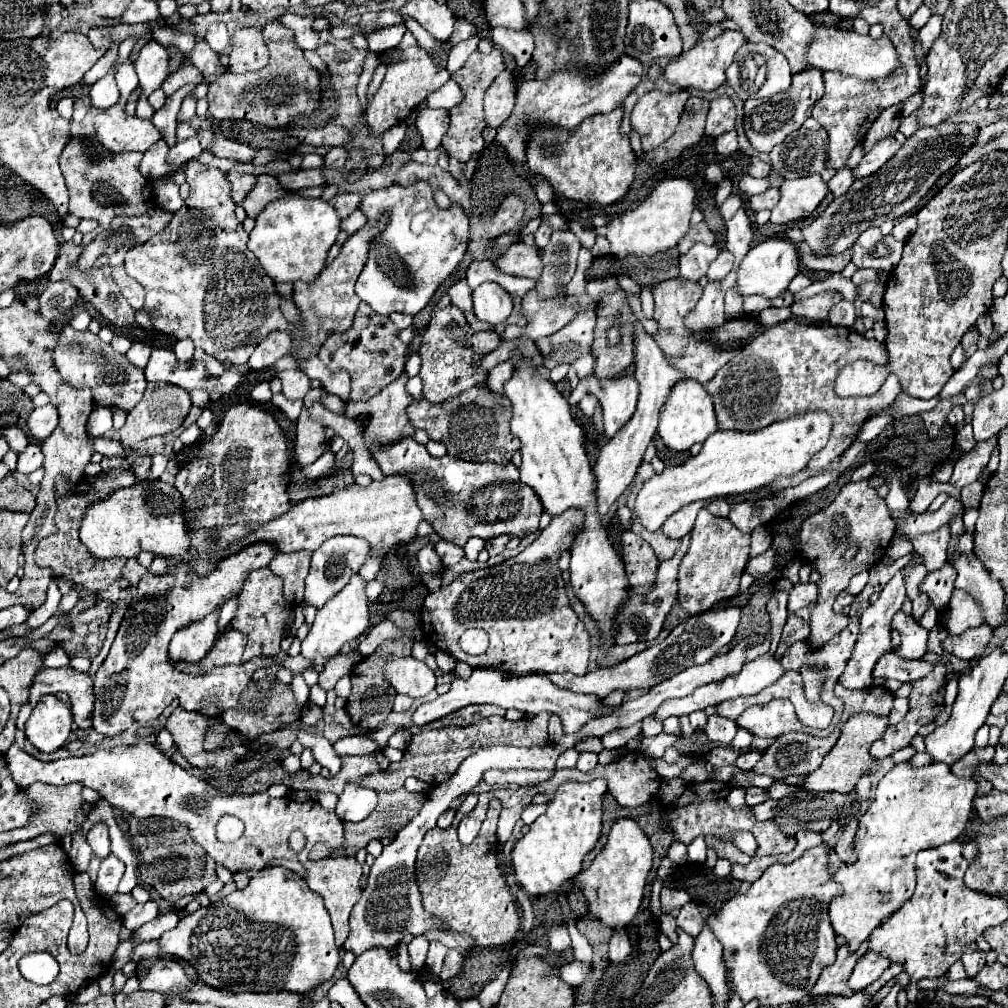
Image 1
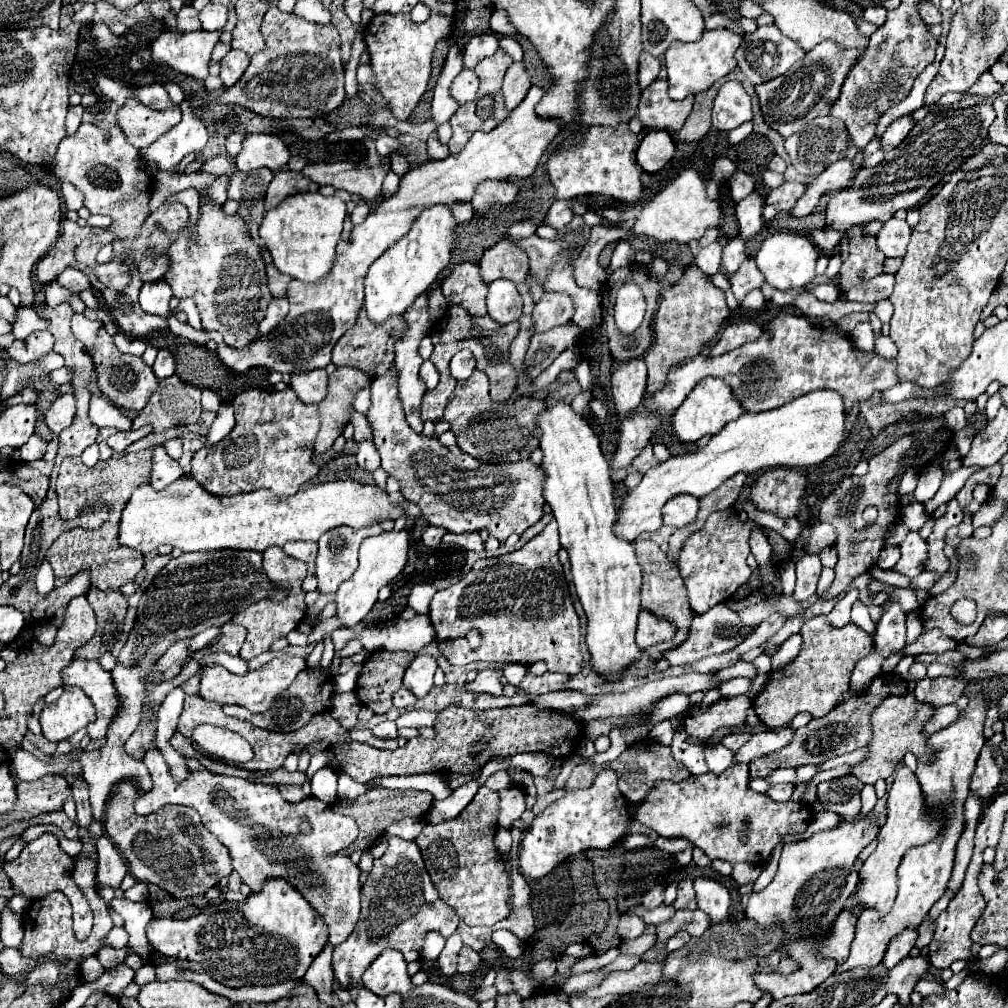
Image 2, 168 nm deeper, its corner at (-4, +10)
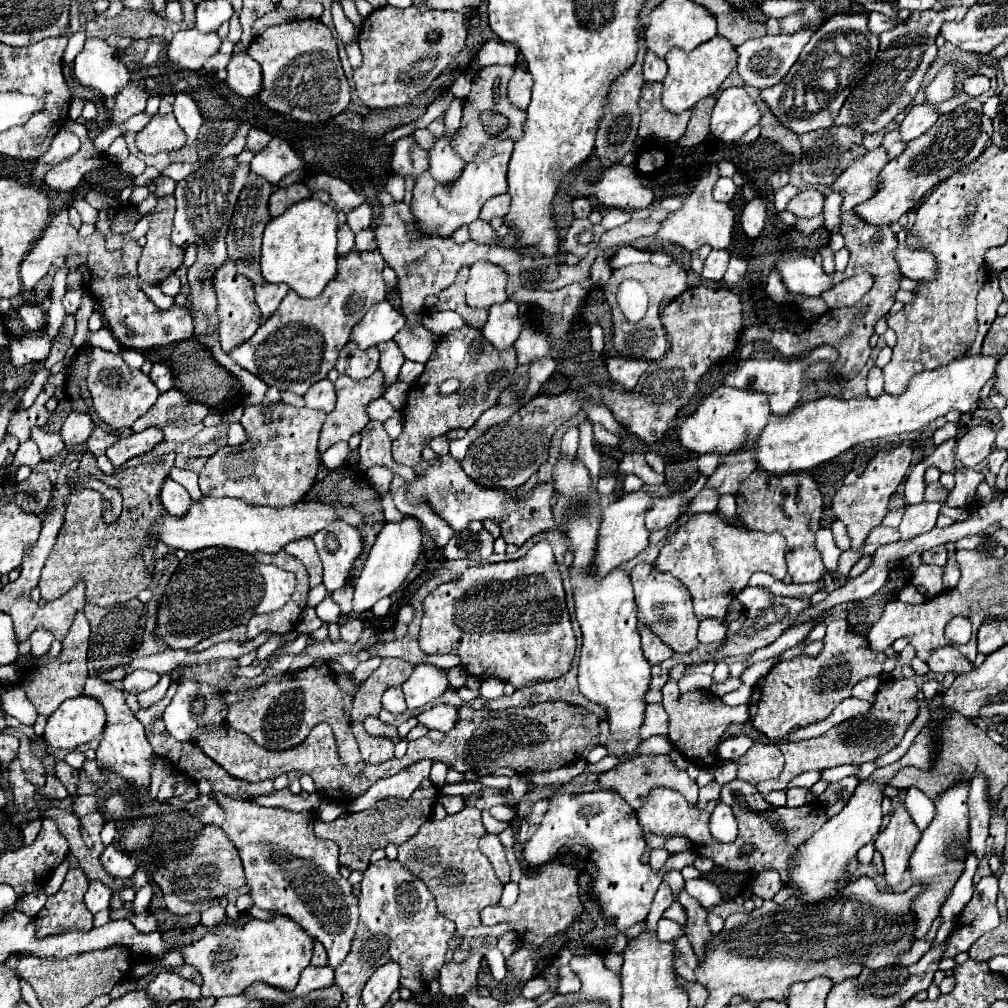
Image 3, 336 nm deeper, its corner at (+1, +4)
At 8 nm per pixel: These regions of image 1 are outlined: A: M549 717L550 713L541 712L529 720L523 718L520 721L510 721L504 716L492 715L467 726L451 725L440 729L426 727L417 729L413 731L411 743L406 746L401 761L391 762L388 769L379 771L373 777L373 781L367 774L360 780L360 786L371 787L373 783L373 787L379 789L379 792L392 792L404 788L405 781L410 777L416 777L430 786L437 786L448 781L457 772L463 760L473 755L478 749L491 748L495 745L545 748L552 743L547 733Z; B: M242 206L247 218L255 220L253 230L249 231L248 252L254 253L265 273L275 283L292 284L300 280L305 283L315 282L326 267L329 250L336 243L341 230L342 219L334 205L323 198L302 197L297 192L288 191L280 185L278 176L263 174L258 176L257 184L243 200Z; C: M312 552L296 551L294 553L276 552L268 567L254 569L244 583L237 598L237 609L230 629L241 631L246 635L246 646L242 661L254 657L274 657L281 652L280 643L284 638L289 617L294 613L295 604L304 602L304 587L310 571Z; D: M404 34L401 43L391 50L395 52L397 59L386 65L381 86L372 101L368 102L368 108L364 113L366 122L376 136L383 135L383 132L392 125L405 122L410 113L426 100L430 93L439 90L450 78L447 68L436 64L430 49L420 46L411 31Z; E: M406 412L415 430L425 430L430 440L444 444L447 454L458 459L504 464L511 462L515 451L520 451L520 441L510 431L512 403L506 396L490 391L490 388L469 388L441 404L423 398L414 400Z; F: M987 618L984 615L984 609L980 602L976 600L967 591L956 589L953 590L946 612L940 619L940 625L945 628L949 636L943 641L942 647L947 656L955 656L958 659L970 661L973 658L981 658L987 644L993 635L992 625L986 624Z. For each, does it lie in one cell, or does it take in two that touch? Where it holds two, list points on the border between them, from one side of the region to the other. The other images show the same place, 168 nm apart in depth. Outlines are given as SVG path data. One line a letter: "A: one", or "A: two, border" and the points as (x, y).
A: one
B: two, border (291, 193), (269, 202), (258, 213), (256, 220)
C: two, border (268, 568), (283, 581), (282, 591), (284, 598), (293, 606)
D: one
E: one
F: two, border (986, 624), (967, 628), (959, 634), (949, 636)

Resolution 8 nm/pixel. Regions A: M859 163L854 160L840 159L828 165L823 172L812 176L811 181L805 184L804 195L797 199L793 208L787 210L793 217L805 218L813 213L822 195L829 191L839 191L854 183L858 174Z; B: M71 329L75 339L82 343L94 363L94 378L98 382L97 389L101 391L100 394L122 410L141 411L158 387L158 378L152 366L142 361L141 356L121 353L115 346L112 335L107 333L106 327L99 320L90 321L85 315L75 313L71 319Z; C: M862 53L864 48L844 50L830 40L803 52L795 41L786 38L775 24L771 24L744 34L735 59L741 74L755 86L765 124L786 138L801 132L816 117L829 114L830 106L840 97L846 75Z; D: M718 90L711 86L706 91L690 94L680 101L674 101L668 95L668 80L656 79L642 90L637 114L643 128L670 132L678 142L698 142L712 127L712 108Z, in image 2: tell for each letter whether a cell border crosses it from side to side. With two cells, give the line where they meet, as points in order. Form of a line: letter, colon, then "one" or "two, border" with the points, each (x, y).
A: one
B: one
C: two, border (806, 52), (801, 60), (786, 72), (755, 86)
D: two, border (694, 94), (691, 110), (680, 129), (672, 134)

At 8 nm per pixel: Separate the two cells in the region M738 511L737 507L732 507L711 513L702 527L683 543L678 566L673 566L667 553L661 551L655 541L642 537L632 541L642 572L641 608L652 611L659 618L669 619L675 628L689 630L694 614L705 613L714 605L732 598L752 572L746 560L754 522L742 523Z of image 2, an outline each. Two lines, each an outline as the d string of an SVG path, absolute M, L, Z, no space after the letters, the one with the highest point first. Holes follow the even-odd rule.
M737 507L714 511L700 529L690 535L678 555L678 570L684 579L688 602L694 614L705 613L718 603L726 602L751 577L746 563L750 553L749 537L752 520L742 523Z
M640 537L632 543L635 546L637 562L639 562L642 572L641 608L652 611L659 618L669 619L675 628L689 630L694 611L689 605L687 588L685 588L684 579L681 578L678 566L673 566L667 553L661 551L655 541Z

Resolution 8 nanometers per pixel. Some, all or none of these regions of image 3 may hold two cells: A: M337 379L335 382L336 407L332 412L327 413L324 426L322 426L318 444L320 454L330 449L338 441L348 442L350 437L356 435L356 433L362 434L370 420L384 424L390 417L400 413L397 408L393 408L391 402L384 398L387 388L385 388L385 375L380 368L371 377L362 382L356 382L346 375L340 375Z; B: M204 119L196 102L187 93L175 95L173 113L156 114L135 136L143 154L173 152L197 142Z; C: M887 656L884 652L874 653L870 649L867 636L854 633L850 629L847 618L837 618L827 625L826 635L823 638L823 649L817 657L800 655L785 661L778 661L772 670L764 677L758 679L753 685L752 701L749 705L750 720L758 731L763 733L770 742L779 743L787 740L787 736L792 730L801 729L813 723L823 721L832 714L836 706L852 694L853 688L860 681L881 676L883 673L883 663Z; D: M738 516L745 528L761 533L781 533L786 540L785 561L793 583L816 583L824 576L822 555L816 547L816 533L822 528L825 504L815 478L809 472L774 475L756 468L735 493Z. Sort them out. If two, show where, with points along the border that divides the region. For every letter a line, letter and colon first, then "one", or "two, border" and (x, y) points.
A: two, border (383, 398), (375, 398), (365, 409), (371, 419)
B: two, border (173, 113), (177, 124), (184, 131), (186, 138), (184, 144), (186, 146)
C: one
D: one

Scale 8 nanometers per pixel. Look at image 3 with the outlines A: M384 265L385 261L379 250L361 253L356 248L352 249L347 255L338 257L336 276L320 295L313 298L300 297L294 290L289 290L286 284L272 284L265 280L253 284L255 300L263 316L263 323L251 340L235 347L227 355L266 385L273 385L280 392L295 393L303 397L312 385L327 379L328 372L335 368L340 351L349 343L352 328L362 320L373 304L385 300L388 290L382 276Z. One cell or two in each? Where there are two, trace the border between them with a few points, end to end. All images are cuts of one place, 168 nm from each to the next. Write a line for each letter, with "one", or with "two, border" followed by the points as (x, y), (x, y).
A: two, border (289, 290), (270, 316), (263, 320)

